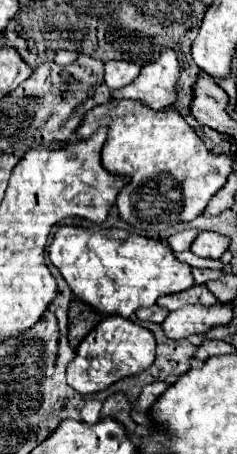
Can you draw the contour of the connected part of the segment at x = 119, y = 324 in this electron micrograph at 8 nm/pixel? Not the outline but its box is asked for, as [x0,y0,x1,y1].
[66,316,154,394]

